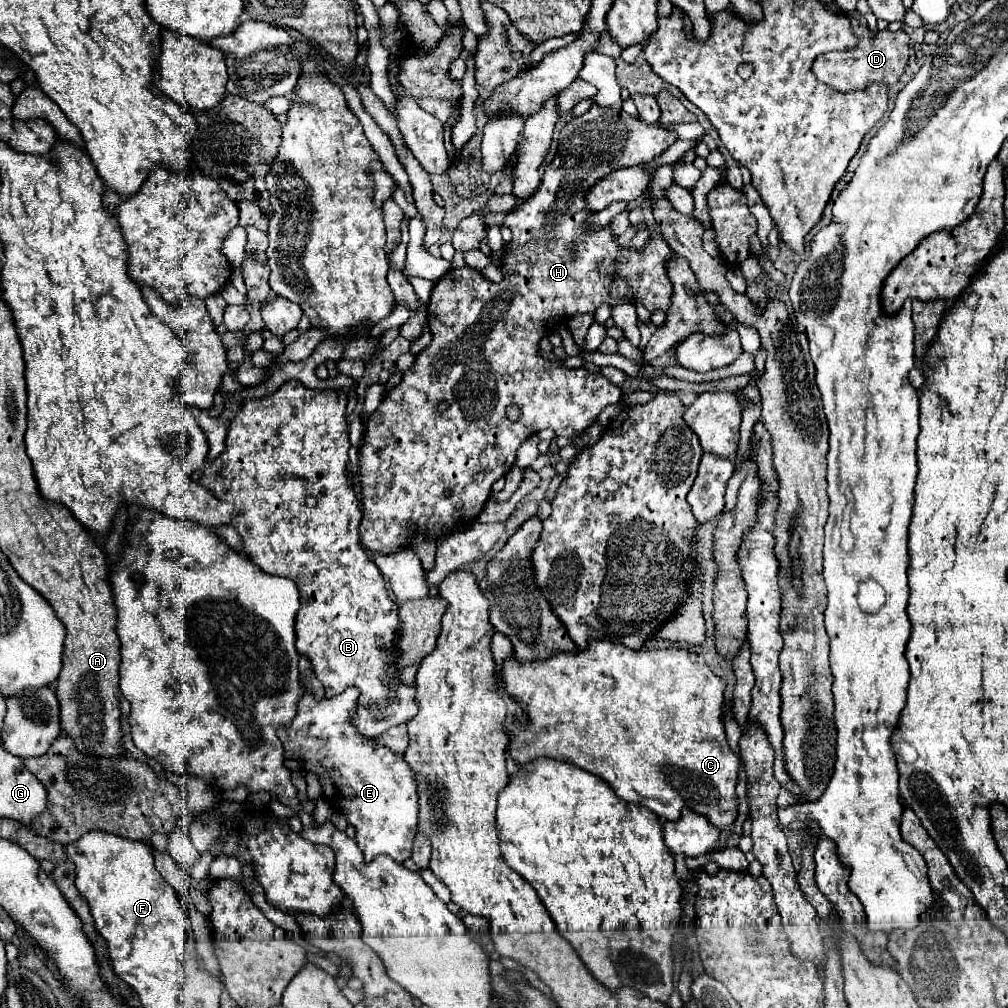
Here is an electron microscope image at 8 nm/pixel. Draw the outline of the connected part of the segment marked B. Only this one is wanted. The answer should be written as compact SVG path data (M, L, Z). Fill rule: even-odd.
M289 380L285 382L277 392L273 392L271 396L267 398L261 398L261 400L243 400L239 412L235 414L235 418L231 420L231 426L229 426L229 434L227 434L227 448L225 452L219 456L219 462L213 460L207 468L201 468L199 472L195 472L195 480L201 482L201 486L205 486L207 490L211 490L217 498L229 502L233 508L235 508L235 514L239 520L235 520L235 528L237 532L241 534L243 538L243 548L245 548L245 554L265 572L265 574L273 574L273 576L285 576L285 578L291 578L299 592L301 592L301 608L297 612L297 618L295 618L295 634L297 634L297 650L301 654L305 654L311 664L313 664L313 670L315 670L315 676L321 680L321 684L325 686L325 696L335 696L335 694L341 694L341 690L345 690L347 686L357 686L361 690L361 696L359 696L359 706L357 706L357 728L361 734L369 736L369 738L379 738L385 730L389 730L391 726L399 726L399 724L405 724L409 722L415 714L417 714L417 706L413 702L413 694L415 694L415 682L413 684L405 684L401 680L401 668L395 664L395 654L397 654L397 648L395 648L395 638L397 638L397 632L401 628L401 620L399 620L399 614L395 610L395 602L389 598L389 592L385 588L385 582L383 582L383 576L379 572L379 568L369 562L367 554L363 552L363 548L359 546L359 534L357 534L357 528L359 528L359 522L361 522L361 510L359 510L359 500L357 500L357 494L353 490L353 480L349 476L349 426L347 426L347 396L345 392L341 390L315 390L311 394L311 388L303 386L299 380ZM391 664L395 666L395 674L389 676L389 668Z

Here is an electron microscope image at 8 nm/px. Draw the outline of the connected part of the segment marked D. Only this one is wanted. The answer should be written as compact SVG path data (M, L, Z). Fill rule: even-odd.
M853 12L849 18L851 18L853 30L859 38L857 48L845 50L845 52L825 52L825 54L817 56L817 60L813 62L813 74L821 82L825 82L827 86L831 86L839 92L841 90L861 90L869 82L881 82L885 86L899 82L901 74L905 72L907 60L909 60L909 36L903 30L899 30L899 32L883 30L873 36L867 28L867 20L859 12Z

